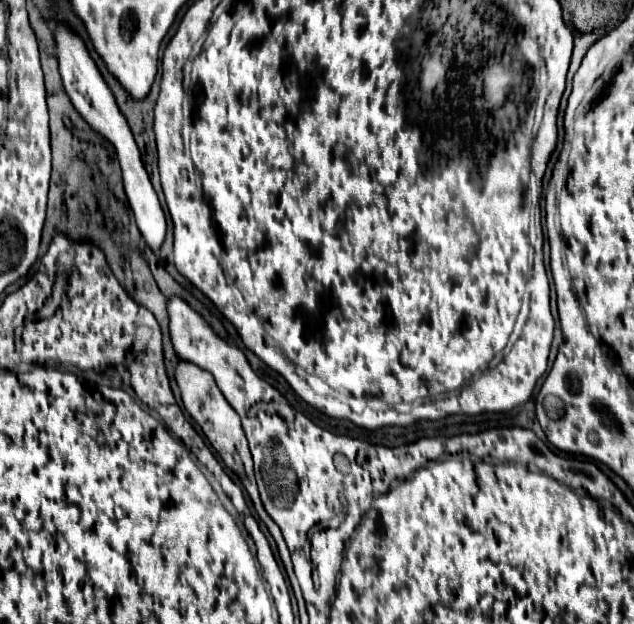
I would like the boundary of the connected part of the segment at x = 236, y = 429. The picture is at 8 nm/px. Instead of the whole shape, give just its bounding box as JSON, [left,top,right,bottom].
[175,360,297,586]

